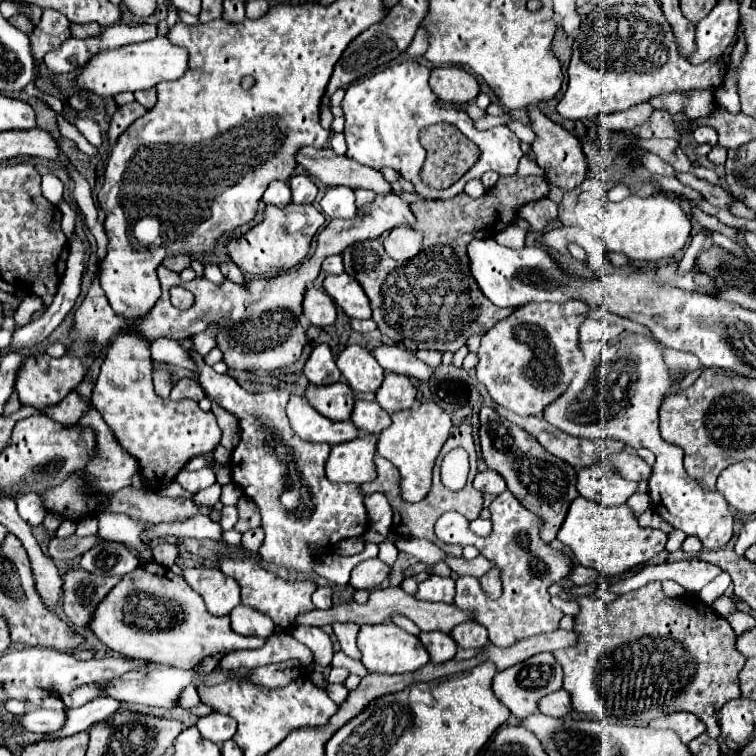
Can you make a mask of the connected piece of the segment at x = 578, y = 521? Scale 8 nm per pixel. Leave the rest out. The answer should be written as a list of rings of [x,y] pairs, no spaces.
[[[578,496],[568,510],[568,516],[558,532],[558,540],[574,552],[576,562],[594,568],[604,578],[622,576],[630,568],[648,562],[666,546],[666,534],[654,528],[642,528],[636,514],[626,506],[600,506],[592,500]]]

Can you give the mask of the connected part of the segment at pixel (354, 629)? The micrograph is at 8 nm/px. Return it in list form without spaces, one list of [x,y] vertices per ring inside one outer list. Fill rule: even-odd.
[[[332,624],[334,628],[334,636],[338,638],[342,652],[354,660],[360,660],[360,650],[356,646],[356,634],[360,630],[360,626],[356,624]]]

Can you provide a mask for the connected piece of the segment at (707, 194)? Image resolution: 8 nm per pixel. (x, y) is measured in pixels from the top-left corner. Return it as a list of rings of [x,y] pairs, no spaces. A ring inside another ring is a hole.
[[[676,172],[674,176],[676,176],[676,180],[680,180],[684,186],[690,186],[690,188],[694,188],[696,192],[700,192],[700,194],[702,194],[710,204],[714,204],[714,206],[728,208],[730,202],[734,200],[724,188],[714,186],[714,184],[710,184],[710,182],[702,180],[702,178],[698,178],[698,176],[694,176],[694,174],[688,174],[688,172]]]

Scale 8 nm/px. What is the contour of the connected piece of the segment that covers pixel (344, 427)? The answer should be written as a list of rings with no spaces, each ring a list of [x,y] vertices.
[[[290,396],[286,412],[290,418],[292,430],[302,440],[308,440],[308,442],[326,442],[326,444],[334,446],[334,444],[350,442],[360,436],[360,430],[350,420],[334,422],[326,416],[320,416],[320,412],[316,412],[300,396]]]

